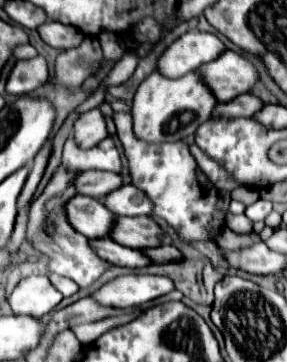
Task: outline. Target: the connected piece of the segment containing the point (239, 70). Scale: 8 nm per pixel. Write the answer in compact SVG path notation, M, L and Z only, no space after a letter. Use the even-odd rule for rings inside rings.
M224 51L218 59L198 67L198 71L222 103L248 93L260 81L260 73L252 59L236 51Z

